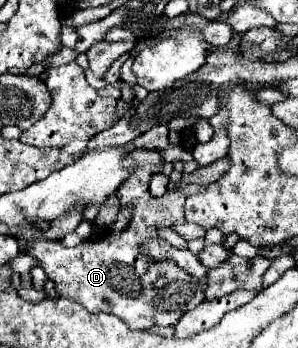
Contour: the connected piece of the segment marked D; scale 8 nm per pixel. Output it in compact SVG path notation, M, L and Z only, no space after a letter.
M134 150L136 170L118 188L120 204L132 204L130 226L122 234L102 234L88 238L74 248L66 248L60 240L44 238L42 230L22 228L16 236L20 252L38 260L46 270L48 280L54 282L58 296L70 298L84 304L90 312L106 312L118 316L130 328L148 330L152 326L174 326L188 310L204 302L202 284L168 260L152 260L140 252L140 242L144 238L157 236L160 227L171 228L172 222L184 220L184 200L180 190L166 192L154 198L148 192L148 184L154 172L160 170L160 152L156 150Z

